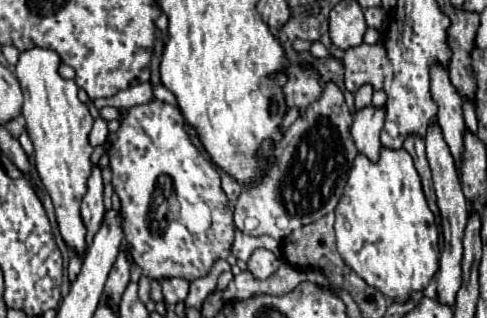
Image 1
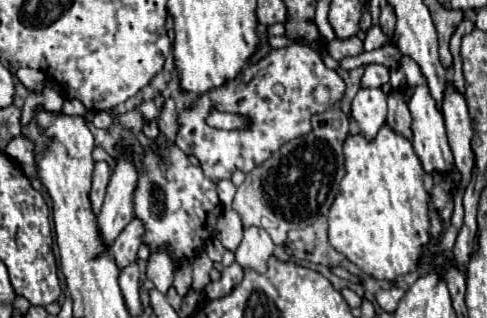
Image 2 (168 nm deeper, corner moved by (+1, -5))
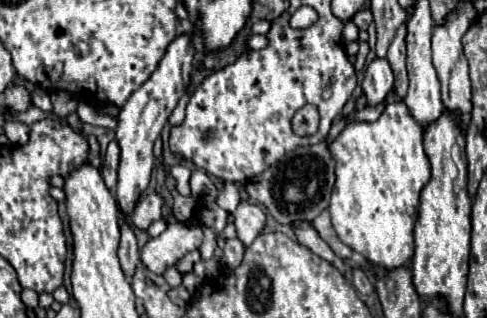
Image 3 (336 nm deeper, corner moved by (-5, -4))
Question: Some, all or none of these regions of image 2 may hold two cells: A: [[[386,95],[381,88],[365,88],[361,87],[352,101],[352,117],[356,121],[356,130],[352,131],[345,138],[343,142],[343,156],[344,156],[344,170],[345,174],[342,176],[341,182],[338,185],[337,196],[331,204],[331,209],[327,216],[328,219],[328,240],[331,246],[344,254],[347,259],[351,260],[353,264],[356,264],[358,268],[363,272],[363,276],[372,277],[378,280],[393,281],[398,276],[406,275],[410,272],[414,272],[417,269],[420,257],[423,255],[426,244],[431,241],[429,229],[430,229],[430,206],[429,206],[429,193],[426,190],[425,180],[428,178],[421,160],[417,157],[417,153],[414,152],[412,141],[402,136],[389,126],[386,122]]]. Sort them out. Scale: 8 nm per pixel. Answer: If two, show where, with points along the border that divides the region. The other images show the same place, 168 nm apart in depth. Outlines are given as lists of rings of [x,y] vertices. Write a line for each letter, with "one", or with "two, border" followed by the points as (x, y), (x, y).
A: two, border (385, 120), (371, 139), (356, 131)

